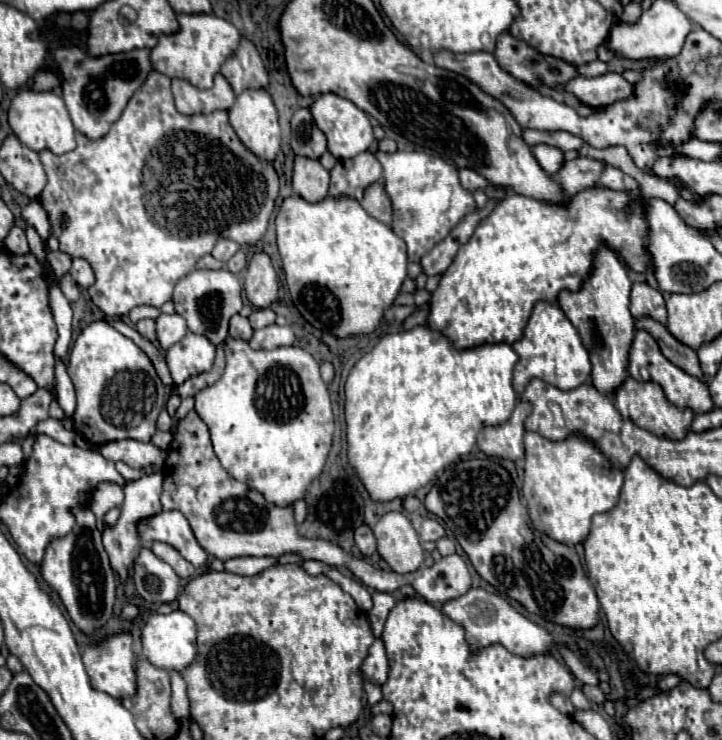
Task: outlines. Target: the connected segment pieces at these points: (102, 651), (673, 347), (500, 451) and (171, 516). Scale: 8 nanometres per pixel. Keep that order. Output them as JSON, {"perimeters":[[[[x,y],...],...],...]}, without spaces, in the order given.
{"perimeters":[[[[117,632],[105,636],[95,646],[85,646],[83,662],[95,690],[103,690],[113,698],[131,698],[137,694],[137,674],[135,674],[135,652],[131,632]]],[[[639,318],[635,322],[635,328],[637,330],[647,330],[657,342],[659,342],[659,348],[663,350],[663,356],[673,362],[675,366],[683,368],[687,374],[695,376],[695,378],[703,378],[703,372],[699,368],[699,360],[697,360],[697,352],[689,346],[685,346],[683,342],[679,342],[663,324],[651,320],[651,318]]],[[[517,394],[517,406],[511,414],[511,418],[505,424],[499,426],[485,426],[477,434],[477,446],[487,454],[495,458],[507,458],[507,460],[519,460],[523,458],[523,420],[529,416],[531,404],[523,402]]],[[[163,510],[155,516],[143,518],[139,520],[137,530],[139,530],[139,538],[143,544],[167,542],[175,550],[179,550],[179,554],[185,560],[189,560],[195,568],[207,566],[207,560],[209,560],[207,552],[195,540],[187,518],[179,514],[177,510]]]]}

